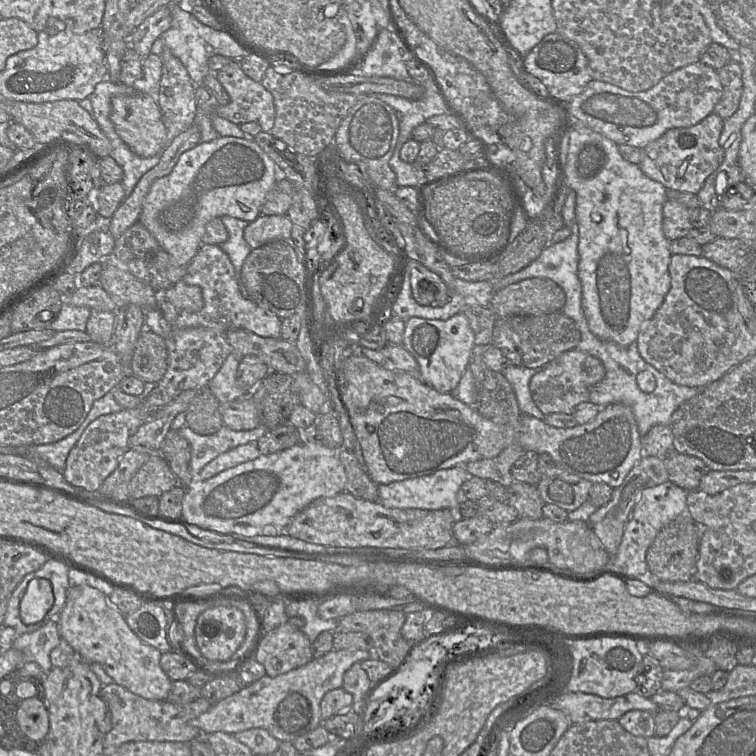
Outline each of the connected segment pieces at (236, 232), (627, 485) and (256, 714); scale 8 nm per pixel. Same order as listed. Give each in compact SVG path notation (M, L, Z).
M227 215L222 216L220 219L228 231L228 239L219 246L228 255L238 282L239 278L241 278L241 267L252 251L243 236L248 222Z
M644 456L628 473L623 483L620 486L614 488L613 495L610 501L607 504L603 505L602 507L597 508L596 511L594 511L594 513L591 514L588 523L592 527L593 531L595 532L599 540L601 541L606 551L609 553L610 562L611 562L611 557L615 556L618 550L619 544L623 536L623 529L625 523L632 511L633 506L639 499L642 491L646 488L662 484L668 480L669 480L669 475L664 461L658 457Z
M332 649L287 673L276 677L265 675L212 706L210 710L192 720L191 725L197 727L203 736L217 732L235 735L245 730L260 728L268 731L279 742L292 742L322 723L320 703L323 696L342 687L344 674L354 663L368 660L373 655L373 651L367 650Z

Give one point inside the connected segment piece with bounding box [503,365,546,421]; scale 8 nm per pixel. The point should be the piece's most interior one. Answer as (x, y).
(519, 377)

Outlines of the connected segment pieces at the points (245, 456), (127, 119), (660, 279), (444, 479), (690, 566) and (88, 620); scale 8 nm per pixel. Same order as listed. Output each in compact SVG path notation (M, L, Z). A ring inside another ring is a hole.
M255 443L237 446L220 454L208 464L206 464L200 471L197 479L194 480L208 480L224 470L233 468L244 462L254 460L260 455L261 453L256 447Z
M144 93L133 96L115 96L111 99L110 120L121 140L140 157L151 157L168 147L163 114L156 97Z
M573 119L574 126L569 132L568 154L566 162L564 162L565 182L567 187L573 189L576 193L575 221L579 233L579 263L578 277L582 286L582 309L588 323L590 331L599 339L611 341L621 346L628 346L637 341L641 326L650 320L659 307L662 305L666 294L671 287L669 264L671 260L670 243L663 232L663 206L667 200L668 189L661 183L652 180L646 176L638 165L625 160L619 150L618 145L607 137L586 127L577 119Z
M455 466L455 467L448 468L448 469L438 470L438 471L436 471L430 475L426 475L426 476L414 477L414 478L410 478L410 479L392 482L389 484L380 484L380 485L378 485L378 500L383 506L385 506L387 508L397 508L397 509L414 508L414 509L424 509L424 510L439 510L439 509L448 508L448 509L455 511L456 516L458 516L457 515L457 507L459 506L459 503L458 503L458 499L457 499L457 493L460 490L462 484L469 478L469 476L472 476L472 475L469 475L469 473L467 472L467 470L465 469L464 466Z
M687 510L666 525L655 537L646 553L648 570L652 577L663 581L689 581L695 579L701 528Z
M87 584L69 586L58 629L81 660L99 663L114 683L147 700L166 701L173 682L160 666L162 653L137 637L103 592Z

